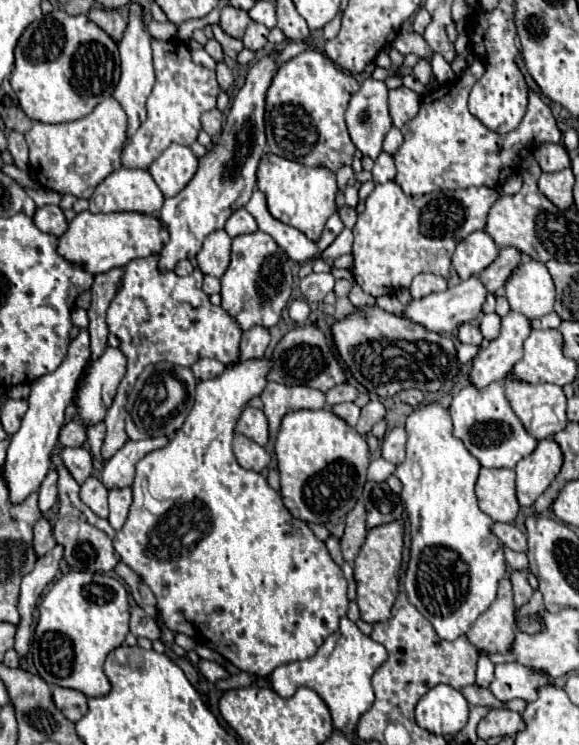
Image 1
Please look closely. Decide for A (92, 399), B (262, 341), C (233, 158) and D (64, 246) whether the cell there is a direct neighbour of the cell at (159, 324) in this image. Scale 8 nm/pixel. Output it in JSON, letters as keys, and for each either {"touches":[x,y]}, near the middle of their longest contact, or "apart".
{"A":{"touches":[119,382]},"B":{"touches":[239,345]},"C":{"touches":[162,269]},"D":{"touches":[140,257]}}

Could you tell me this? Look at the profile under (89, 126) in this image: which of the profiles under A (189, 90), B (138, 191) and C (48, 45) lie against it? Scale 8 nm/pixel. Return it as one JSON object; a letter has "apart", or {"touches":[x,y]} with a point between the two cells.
{"A":{"touches":[121,152]},"B":{"touches":[103,180]},"C":{"touches":[74,119]}}

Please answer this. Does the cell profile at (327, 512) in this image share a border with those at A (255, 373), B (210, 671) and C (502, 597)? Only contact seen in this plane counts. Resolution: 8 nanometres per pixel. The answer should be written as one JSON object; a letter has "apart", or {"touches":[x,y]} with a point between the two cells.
{"A":{"touches":[290,511]},"B":"apart","C":"apart"}

